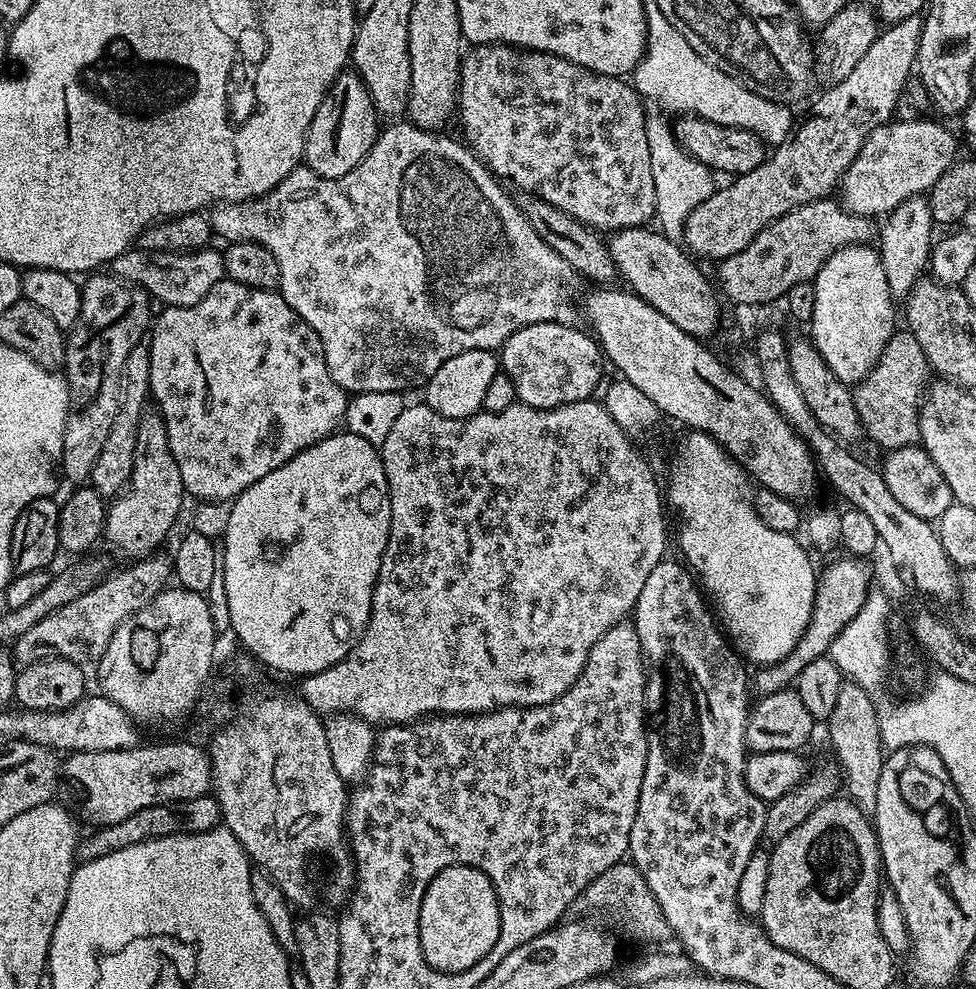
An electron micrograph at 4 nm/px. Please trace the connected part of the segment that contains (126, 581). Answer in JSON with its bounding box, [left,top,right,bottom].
[14,554,174,666]

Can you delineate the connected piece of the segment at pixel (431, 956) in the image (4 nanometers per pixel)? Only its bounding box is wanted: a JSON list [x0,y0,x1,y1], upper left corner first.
[419,864,501,972]

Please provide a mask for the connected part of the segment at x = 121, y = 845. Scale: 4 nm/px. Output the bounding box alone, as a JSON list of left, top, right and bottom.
[74,794,222,861]

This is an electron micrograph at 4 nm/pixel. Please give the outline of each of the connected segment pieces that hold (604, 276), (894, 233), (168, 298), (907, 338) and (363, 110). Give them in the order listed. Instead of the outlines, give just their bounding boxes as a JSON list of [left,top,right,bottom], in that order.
[[514,194,618,286],[878,195,934,302],[110,247,225,308],[852,330,930,450],[303,70,378,178]]

